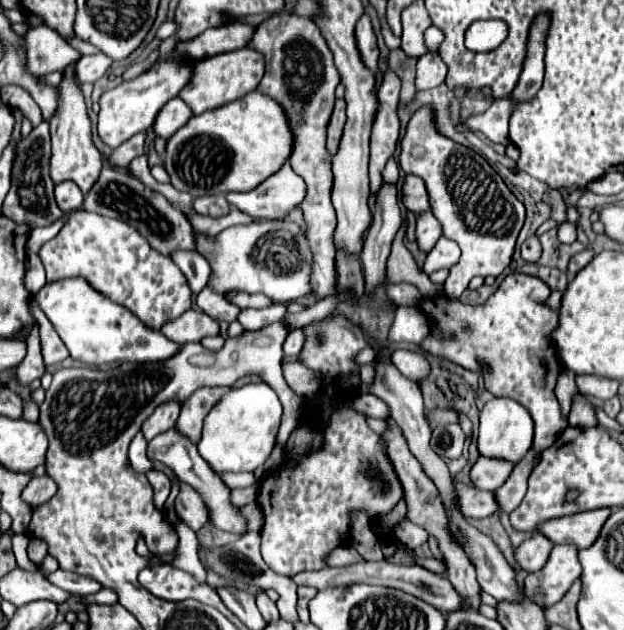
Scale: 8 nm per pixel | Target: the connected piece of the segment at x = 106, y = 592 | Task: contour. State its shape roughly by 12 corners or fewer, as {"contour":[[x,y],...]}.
{"contour":[[110,587],[83,597],[88,605],[110,605],[118,602],[118,596]]}

